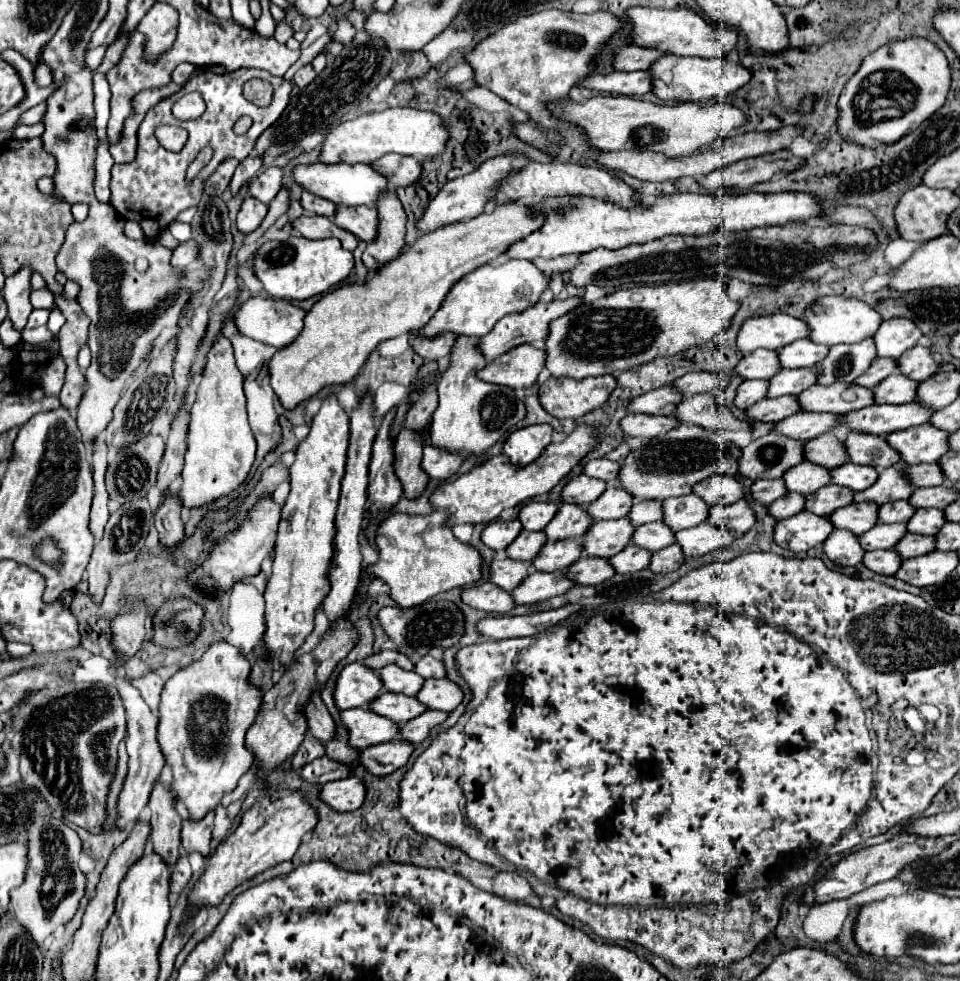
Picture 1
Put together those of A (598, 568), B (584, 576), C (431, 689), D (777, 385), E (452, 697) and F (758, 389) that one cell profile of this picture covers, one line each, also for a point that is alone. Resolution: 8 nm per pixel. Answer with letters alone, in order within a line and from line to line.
A B
C E
D
F

